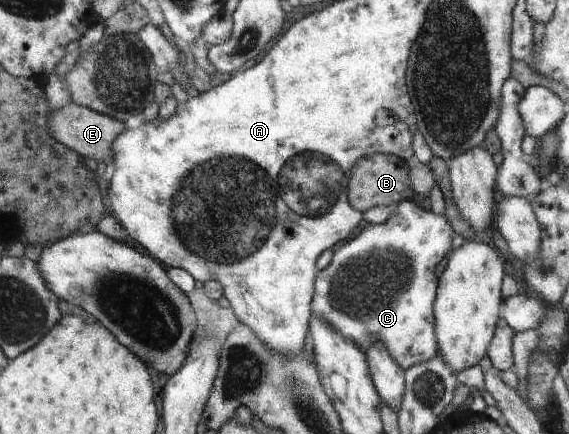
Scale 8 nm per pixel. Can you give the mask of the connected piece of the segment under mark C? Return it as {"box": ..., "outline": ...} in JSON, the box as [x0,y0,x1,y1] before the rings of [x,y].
{"box":[312,199,454,370],"outline":[[[412,199],[406,200],[400,205],[396,205],[395,210],[387,217],[387,220],[381,224],[369,224],[368,227],[360,229],[356,233],[356,237],[352,237],[352,241],[343,244],[334,250],[332,261],[321,273],[317,275],[317,291],[313,295],[312,308],[316,316],[320,316],[332,329],[343,335],[344,339],[353,341],[356,347],[365,353],[367,349],[379,340],[382,342],[387,351],[393,356],[394,361],[404,370],[409,370],[412,366],[418,366],[421,363],[430,361],[440,355],[438,345],[436,345],[436,336],[434,331],[434,315],[432,315],[432,305],[434,305],[434,297],[436,297],[436,265],[444,259],[444,255],[451,251],[451,239],[454,230],[450,226],[450,222],[443,215],[437,215],[432,210],[425,210],[420,205],[415,205]]]}

